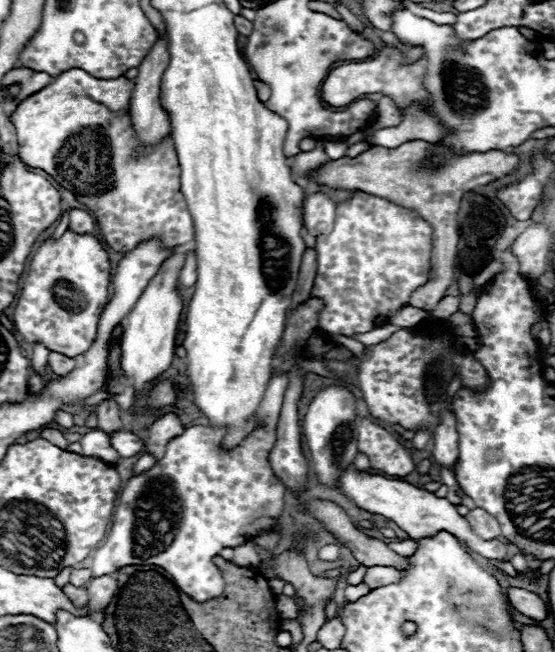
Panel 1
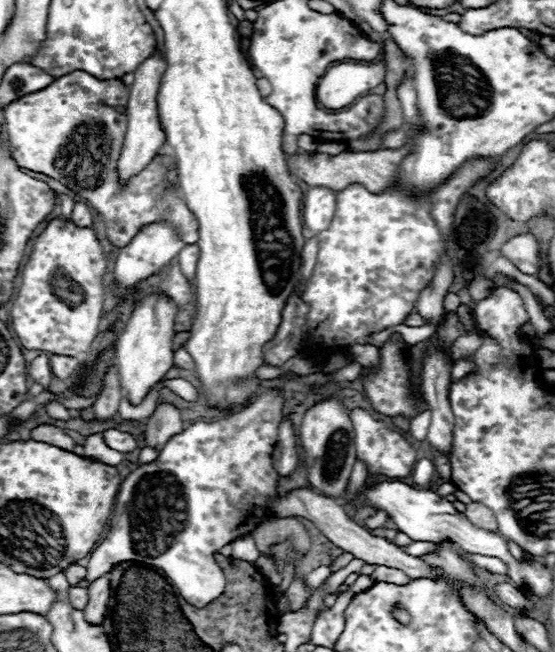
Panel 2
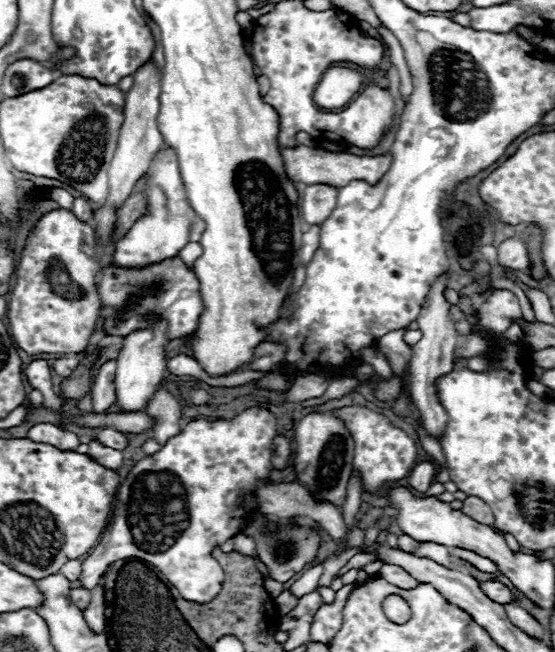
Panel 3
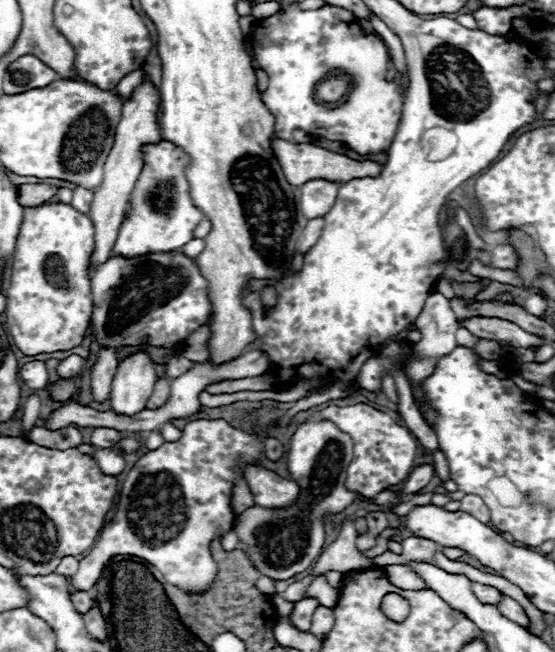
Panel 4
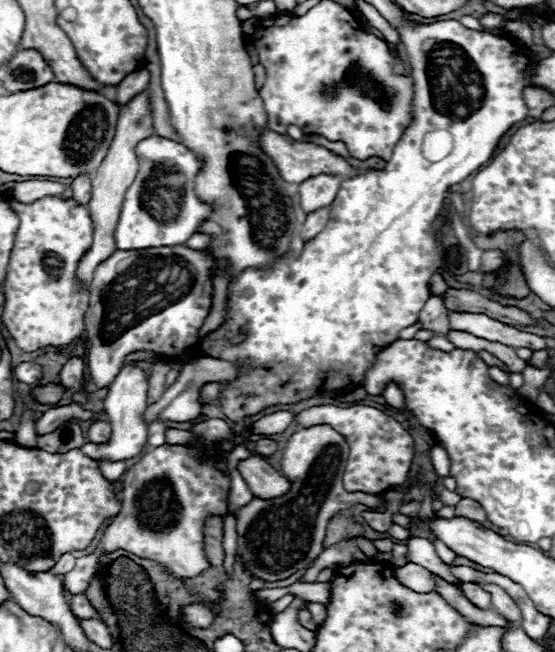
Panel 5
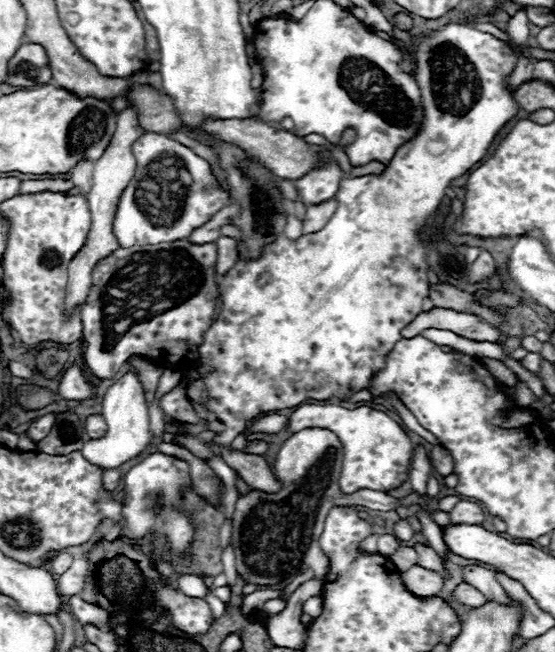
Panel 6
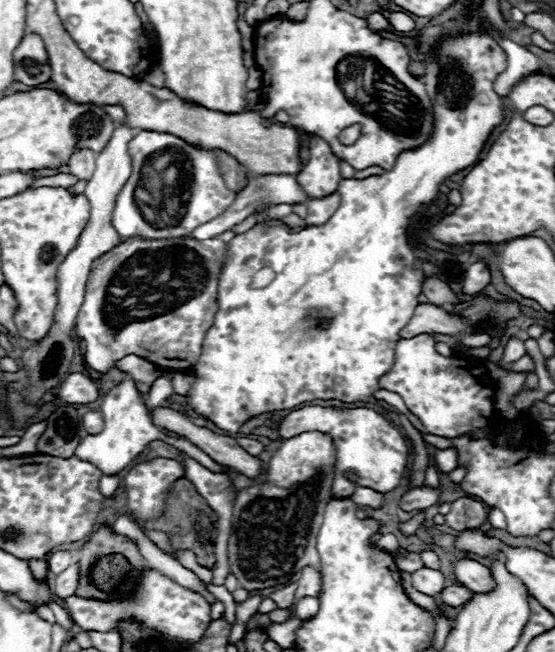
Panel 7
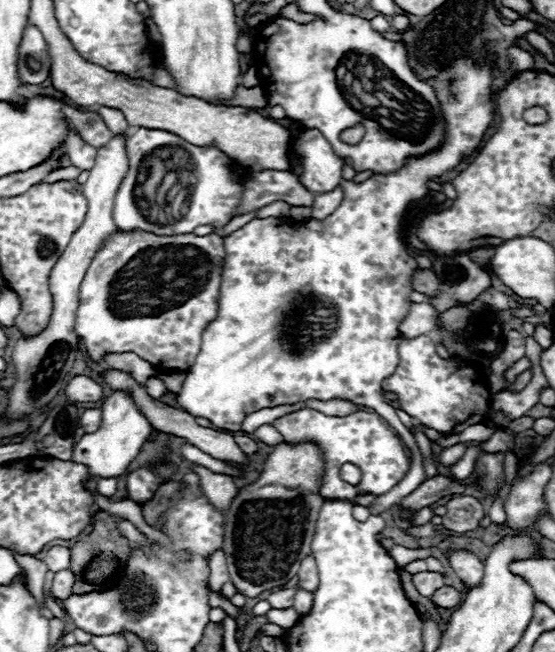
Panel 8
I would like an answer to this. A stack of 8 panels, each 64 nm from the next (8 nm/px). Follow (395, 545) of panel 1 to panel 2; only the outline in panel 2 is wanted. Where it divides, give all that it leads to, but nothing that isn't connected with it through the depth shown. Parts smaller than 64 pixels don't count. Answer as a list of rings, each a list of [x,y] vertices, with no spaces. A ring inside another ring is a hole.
[[[412,542],[412,544],[404,546],[402,550],[404,550],[406,554],[410,554],[410,556],[422,556],[422,554],[426,554],[426,552],[432,552],[432,550],[434,550],[434,544],[432,544],[432,542]]]

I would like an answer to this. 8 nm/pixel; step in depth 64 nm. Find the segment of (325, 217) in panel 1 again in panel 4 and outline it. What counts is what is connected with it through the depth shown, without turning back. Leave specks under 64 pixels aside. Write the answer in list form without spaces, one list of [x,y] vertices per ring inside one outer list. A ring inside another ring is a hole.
[[[310,180],[310,182],[302,184],[302,188],[300,188],[300,212],[308,220],[326,216],[336,202],[338,186],[340,184],[328,182],[328,180]]]

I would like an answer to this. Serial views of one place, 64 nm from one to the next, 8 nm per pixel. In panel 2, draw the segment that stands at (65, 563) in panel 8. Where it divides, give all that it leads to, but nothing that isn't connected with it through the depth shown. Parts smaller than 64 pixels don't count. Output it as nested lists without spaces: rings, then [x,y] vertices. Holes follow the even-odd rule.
[[[72,564],[72,566],[70,566],[70,568],[66,568],[64,572],[66,572],[66,578],[68,578],[68,582],[70,582],[72,586],[78,586],[80,582],[84,582],[84,580],[86,580],[86,568],[84,568],[84,566]]]

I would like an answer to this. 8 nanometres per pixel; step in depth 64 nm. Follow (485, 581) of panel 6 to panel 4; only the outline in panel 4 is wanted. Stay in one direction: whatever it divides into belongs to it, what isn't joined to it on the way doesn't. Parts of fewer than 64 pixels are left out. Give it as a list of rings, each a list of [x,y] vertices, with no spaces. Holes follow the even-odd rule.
[[[504,596],[504,598],[502,598],[502,602],[498,604],[498,610],[500,610],[508,620],[514,620],[516,624],[520,624],[520,626],[524,626],[524,628],[530,628],[530,618],[526,616],[524,608],[522,608],[516,600],[512,600],[510,596]]]

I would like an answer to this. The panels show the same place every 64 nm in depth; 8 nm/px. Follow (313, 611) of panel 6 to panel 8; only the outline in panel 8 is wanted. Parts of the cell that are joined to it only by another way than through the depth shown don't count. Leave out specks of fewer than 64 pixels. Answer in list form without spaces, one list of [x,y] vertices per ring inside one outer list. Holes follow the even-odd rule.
[[[298,588],[298,590],[296,590],[296,596],[294,596],[294,606],[292,606],[292,608],[298,612],[298,616],[308,614],[310,608],[312,608],[312,594],[310,594],[310,592],[302,592],[302,590]]]

